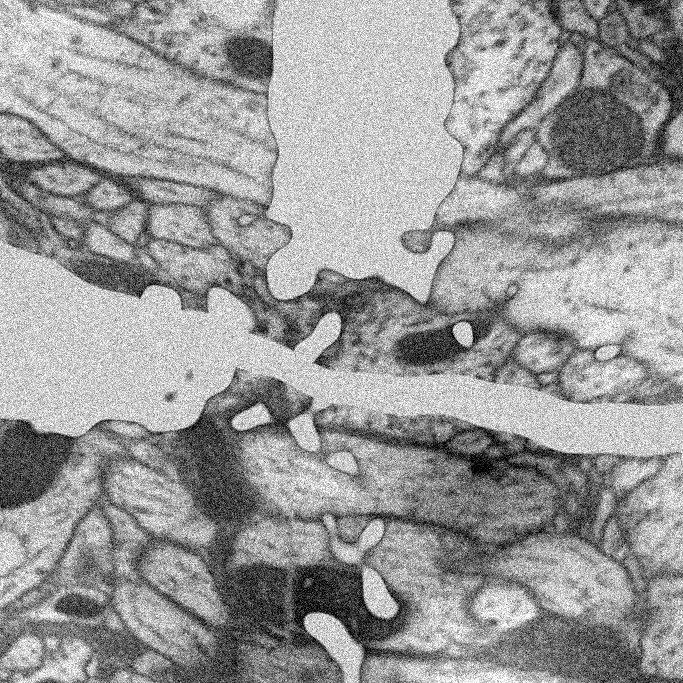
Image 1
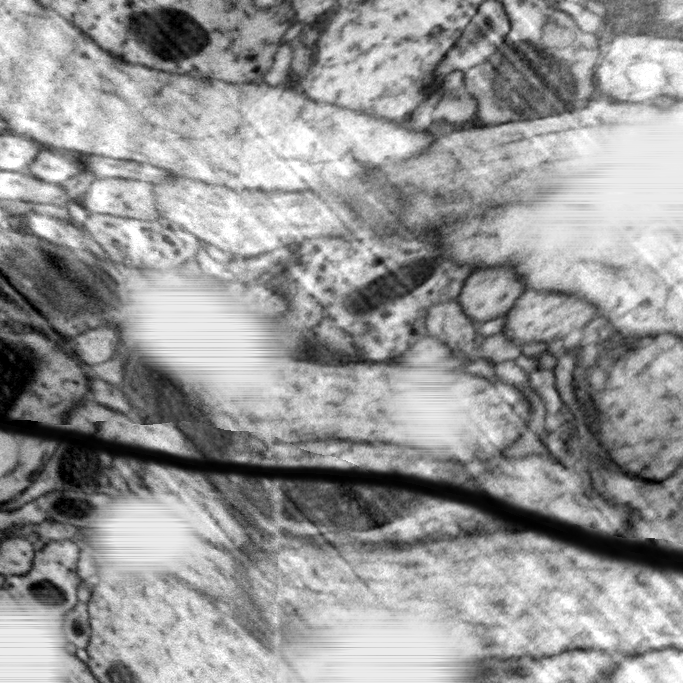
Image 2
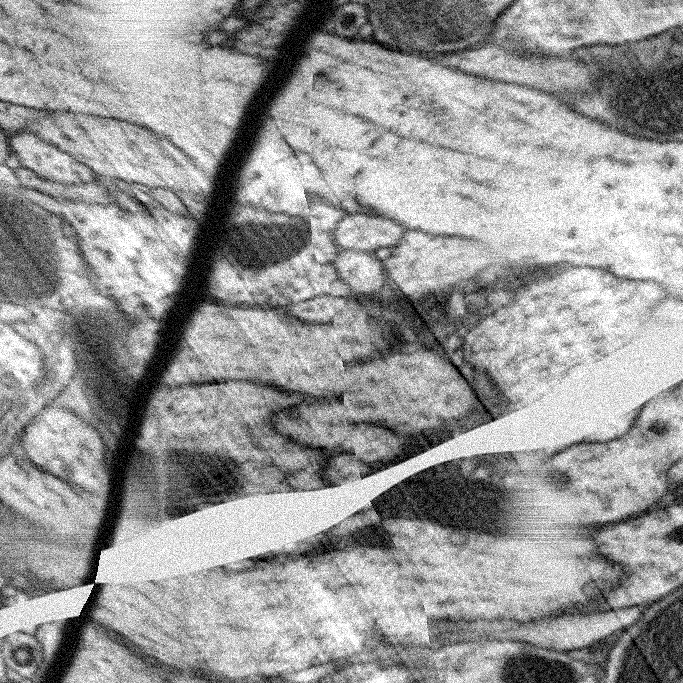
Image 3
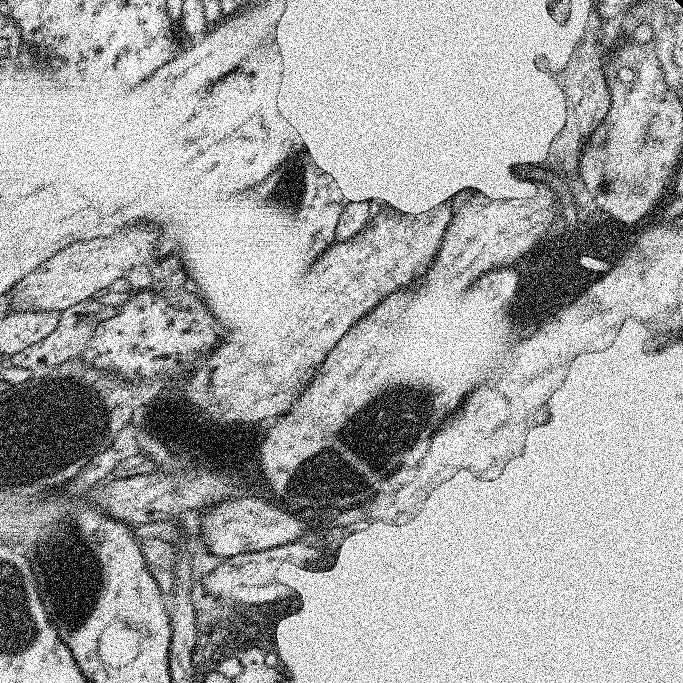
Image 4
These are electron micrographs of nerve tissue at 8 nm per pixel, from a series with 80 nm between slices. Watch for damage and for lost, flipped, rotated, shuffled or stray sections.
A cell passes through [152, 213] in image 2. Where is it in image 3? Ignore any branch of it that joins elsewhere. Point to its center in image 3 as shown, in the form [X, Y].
[33, 153]

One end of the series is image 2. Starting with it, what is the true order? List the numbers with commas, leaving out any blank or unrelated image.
2, 1, 4, 3

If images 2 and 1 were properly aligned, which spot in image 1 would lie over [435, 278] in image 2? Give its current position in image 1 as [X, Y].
[499, 330]

